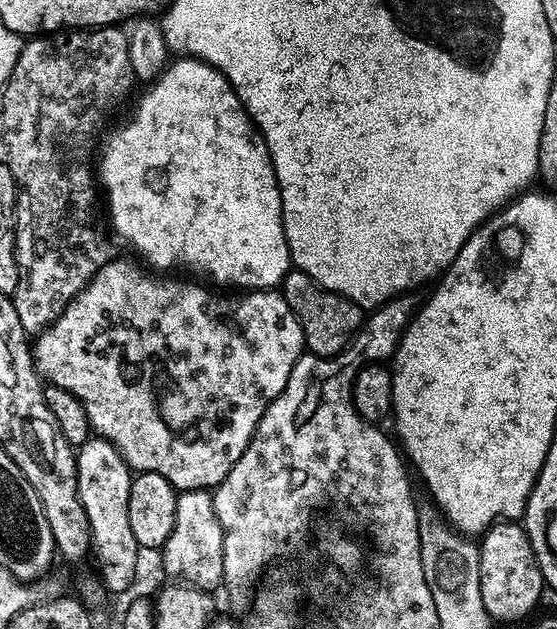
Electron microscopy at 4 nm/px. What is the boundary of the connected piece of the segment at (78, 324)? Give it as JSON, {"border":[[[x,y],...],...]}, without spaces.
{"border":[[[110,258],[109,262],[93,274],[89,284],[66,305],[61,316],[36,336],[37,343],[35,339],[31,347],[33,361],[46,384],[67,389],[67,393],[75,393],[75,397],[79,397],[83,409],[87,409],[87,421],[92,434],[107,440],[134,472],[159,473],[167,477],[167,481],[178,492],[212,489],[221,484],[223,477],[231,473],[235,461],[243,457],[243,449],[247,449],[263,413],[271,405],[271,401],[275,401],[275,397],[283,393],[295,361],[299,361],[306,350],[301,326],[280,290],[249,289],[244,293],[216,295],[197,283],[188,283],[185,279],[169,279],[173,277],[166,277],[161,273],[150,273],[144,266],[129,259]]]}

